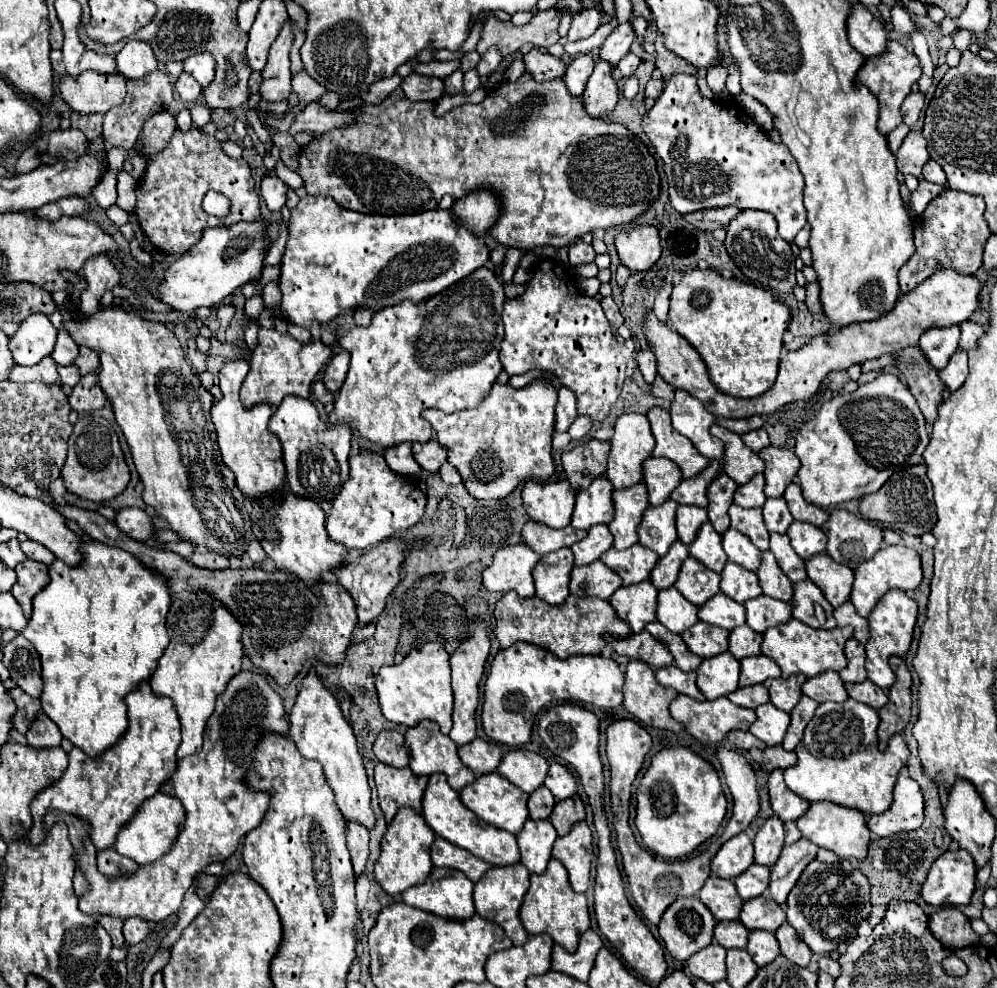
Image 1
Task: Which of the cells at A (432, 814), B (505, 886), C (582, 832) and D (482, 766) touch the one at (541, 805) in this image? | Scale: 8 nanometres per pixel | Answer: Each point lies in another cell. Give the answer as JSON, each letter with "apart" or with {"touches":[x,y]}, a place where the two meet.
{"A":"apart","B":"apart","C":"apart","D":"apart"}

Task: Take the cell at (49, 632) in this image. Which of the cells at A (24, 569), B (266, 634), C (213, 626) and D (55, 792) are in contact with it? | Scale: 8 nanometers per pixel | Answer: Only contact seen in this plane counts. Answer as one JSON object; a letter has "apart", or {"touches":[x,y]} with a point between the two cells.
{"A":{"touches":[39,591]},"B":{"touches":[139,562]},"C":{"touches":[168,638]},"D":{"touches":[121,736]}}

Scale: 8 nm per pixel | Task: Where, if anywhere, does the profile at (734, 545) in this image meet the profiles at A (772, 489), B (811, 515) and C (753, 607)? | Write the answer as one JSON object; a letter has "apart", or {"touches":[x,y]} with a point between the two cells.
{"A":"apart","B":"apart","C":"apart"}

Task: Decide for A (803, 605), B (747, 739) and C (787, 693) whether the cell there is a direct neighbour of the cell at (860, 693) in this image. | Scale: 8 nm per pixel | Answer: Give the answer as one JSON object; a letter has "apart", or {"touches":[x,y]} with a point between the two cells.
{"A":"apart","B":"apart","C":"apart"}

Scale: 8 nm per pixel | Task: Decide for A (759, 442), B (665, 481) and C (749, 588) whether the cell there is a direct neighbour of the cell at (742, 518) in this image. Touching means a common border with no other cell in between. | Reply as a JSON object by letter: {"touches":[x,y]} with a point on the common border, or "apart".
{"A":"apart","B":"apart","C":"apart"}

